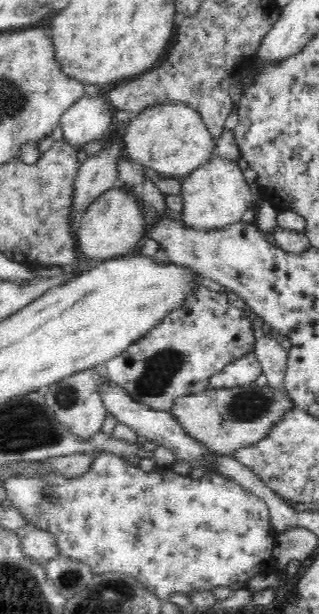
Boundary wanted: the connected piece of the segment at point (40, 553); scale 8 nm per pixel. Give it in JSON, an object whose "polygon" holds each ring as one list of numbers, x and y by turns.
{"polygon":[[32,525,26,526,26,531,26,535,21,538,21,550,32,561,44,566,60,554,52,533,41,532]]}

